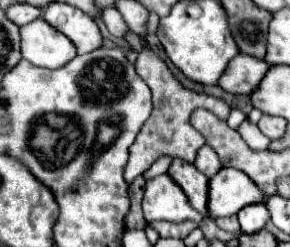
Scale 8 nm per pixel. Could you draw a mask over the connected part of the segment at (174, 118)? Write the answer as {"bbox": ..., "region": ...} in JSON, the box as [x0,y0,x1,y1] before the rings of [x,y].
{"bbox":[124,50,230,184],"region":[[[144,50],[138,54],[136,72],[152,90],[154,110],[152,110],[152,116],[146,120],[144,128],[140,130],[140,134],[136,136],[134,144],[130,146],[130,158],[128,158],[128,164],[124,168],[124,180],[128,184],[138,174],[144,174],[150,168],[150,164],[156,162],[160,156],[174,156],[174,158],[182,158],[186,162],[194,162],[196,152],[206,144],[204,136],[190,126],[190,114],[196,108],[206,108],[206,110],[214,112],[218,118],[228,118],[228,114],[230,114],[230,106],[224,100],[184,88],[174,78],[174,74],[168,70],[168,66],[152,50]]]}

